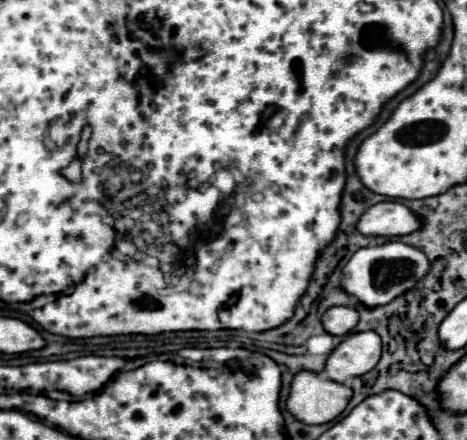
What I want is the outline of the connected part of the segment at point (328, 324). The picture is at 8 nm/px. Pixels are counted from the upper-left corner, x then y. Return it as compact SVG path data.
M331 307L323 315L323 327L331 335L347 335L359 323L359 313L353 307Z

